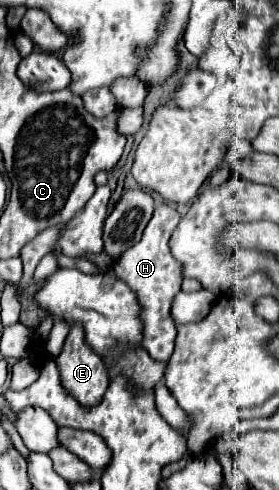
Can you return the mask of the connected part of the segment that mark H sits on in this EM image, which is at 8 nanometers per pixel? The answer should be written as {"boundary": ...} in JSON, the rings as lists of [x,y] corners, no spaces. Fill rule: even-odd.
{"boundary":[[[161,204],[151,222],[147,224],[147,230],[143,232],[143,238],[131,246],[127,252],[123,252],[119,256],[119,260],[113,266],[113,272],[119,280],[123,280],[139,298],[141,304],[141,322],[143,322],[143,348],[149,352],[151,358],[165,362],[171,352],[173,352],[173,344],[175,344],[175,324],[171,320],[169,308],[173,302],[173,296],[181,290],[181,274],[179,274],[179,264],[171,258],[171,252],[167,250],[167,242],[173,234],[173,230],[179,224],[179,212],[169,206],[169,204]]]}

